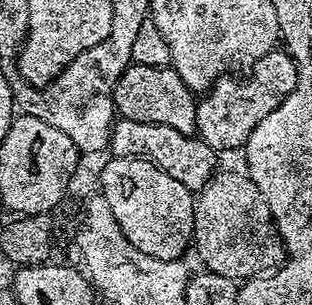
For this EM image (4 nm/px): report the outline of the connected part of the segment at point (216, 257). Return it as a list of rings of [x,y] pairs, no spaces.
[[[234,169],[215,172],[194,198],[192,246],[199,252],[205,272],[224,275],[235,283],[269,274],[284,260],[284,246],[274,226],[268,203],[249,173]]]

